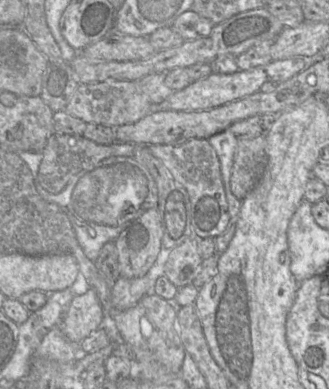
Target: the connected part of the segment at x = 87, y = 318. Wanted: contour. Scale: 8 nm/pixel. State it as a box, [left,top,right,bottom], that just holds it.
[61,288,105,343]

